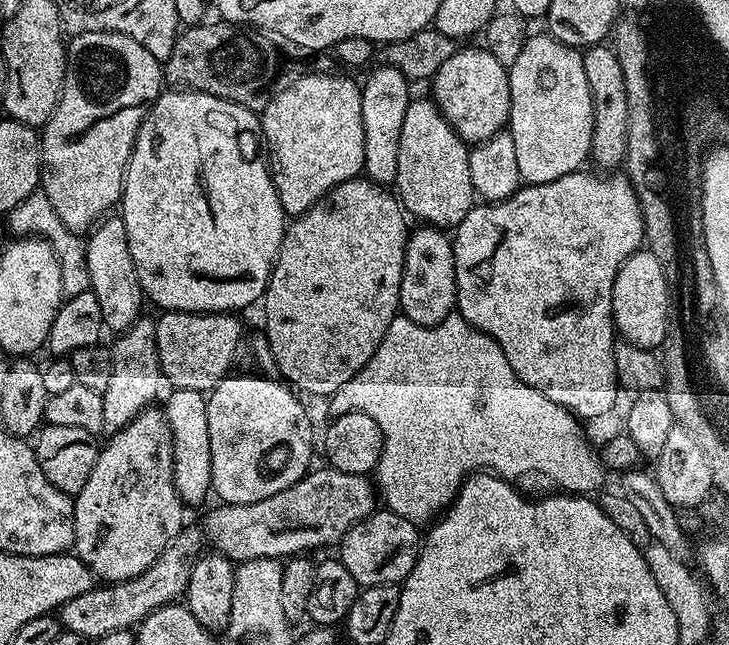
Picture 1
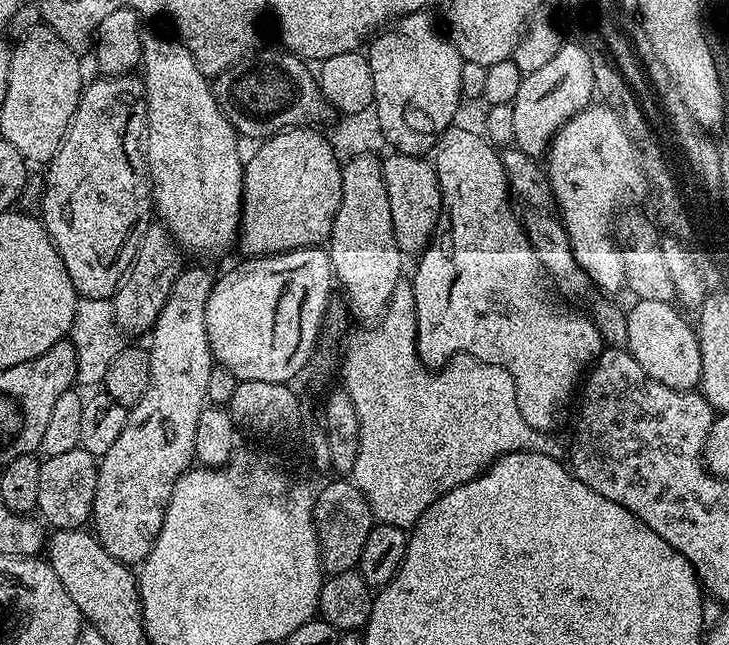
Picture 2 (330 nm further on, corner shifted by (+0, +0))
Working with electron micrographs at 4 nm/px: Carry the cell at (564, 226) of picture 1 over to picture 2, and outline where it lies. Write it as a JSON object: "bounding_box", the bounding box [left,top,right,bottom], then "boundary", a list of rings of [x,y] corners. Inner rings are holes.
{"bounding_box":[410,126,606,433],"boundary":[[[453,126],[446,129],[436,139],[434,156],[440,159],[440,164],[438,163],[440,175],[440,217],[436,223],[436,230],[432,233],[431,240],[428,241],[427,248],[419,253],[417,260],[420,261],[416,264],[416,273],[411,273],[410,276],[412,289],[414,290],[414,310],[416,311],[416,354],[425,368],[429,370],[443,368],[457,354],[473,356],[487,364],[502,366],[514,378],[518,410],[522,410],[522,418],[526,418],[526,422],[534,430],[551,433],[553,431],[552,427],[559,422],[560,415],[567,410],[568,403],[571,400],[573,403],[574,393],[577,391],[586,370],[591,369],[595,365],[596,357],[604,351],[606,347],[604,340],[600,337],[600,331],[597,330],[595,323],[589,317],[587,320],[586,317],[579,316],[576,312],[571,312],[566,305],[559,304],[556,301],[557,293],[550,287],[549,281],[546,279],[545,269],[538,262],[538,258],[526,238],[523,223],[518,219],[518,216],[512,213],[512,204],[508,201],[510,189],[508,179],[504,173],[504,167],[500,161],[500,152],[479,131],[476,133],[471,132],[468,128]]]}

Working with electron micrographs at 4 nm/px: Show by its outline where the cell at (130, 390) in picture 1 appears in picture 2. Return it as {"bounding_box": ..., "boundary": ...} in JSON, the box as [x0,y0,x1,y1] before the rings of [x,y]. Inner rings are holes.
{"bounding_box":[111,223,182,337],"boundary":[[[149,223],[146,234],[140,236],[140,245],[128,267],[128,273],[116,288],[115,296],[111,297],[114,318],[121,333],[129,337],[140,336],[143,332],[144,335],[151,333],[158,314],[162,314],[162,306],[166,306],[166,298],[170,298],[170,286],[174,286],[182,270],[180,256],[182,257],[180,245],[163,223]]]}

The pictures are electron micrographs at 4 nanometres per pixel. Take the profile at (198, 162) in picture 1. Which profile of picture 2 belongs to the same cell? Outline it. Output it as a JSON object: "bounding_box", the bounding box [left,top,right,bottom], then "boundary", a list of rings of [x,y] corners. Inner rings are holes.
{"bounding_box":[140,32,245,253],"boundary":[[[152,32],[143,37],[144,45],[140,55],[142,65],[142,79],[144,82],[144,101],[148,103],[148,126],[146,129],[146,167],[148,179],[152,186],[152,203],[154,212],[162,221],[165,228],[172,233],[176,243],[185,253],[188,252],[220,252],[228,243],[237,239],[240,230],[240,206],[244,203],[244,166],[245,161],[240,160],[240,148],[236,145],[238,133],[231,122],[222,114],[218,106],[216,96],[212,92],[212,84],[209,77],[204,76],[198,70],[190,50],[175,35],[167,36],[164,32]]]}

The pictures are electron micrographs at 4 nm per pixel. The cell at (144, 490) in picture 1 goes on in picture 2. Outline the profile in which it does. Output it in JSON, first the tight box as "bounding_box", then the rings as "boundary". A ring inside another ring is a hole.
{"bounding_box":[90,267,214,566],"boundary":[[[185,267],[174,286],[170,286],[170,298],[166,298],[166,306],[162,306],[162,314],[158,314],[150,333],[150,386],[146,386],[146,394],[142,394],[139,402],[130,409],[126,426],[122,426],[122,434],[118,434],[114,446],[110,446],[98,460],[98,486],[90,524],[106,554],[129,566],[143,564],[150,554],[162,530],[164,512],[168,509],[174,486],[194,464],[194,429],[198,427],[198,414],[206,407],[206,381],[214,366],[206,334],[206,302],[213,283],[214,272],[210,269]]]}

